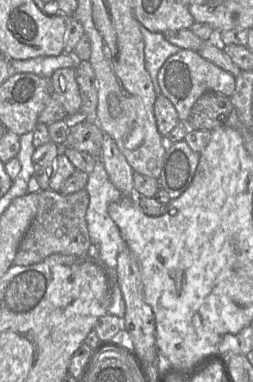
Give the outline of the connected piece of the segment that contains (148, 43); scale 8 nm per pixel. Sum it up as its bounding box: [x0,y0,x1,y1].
[140,26,181,96]

